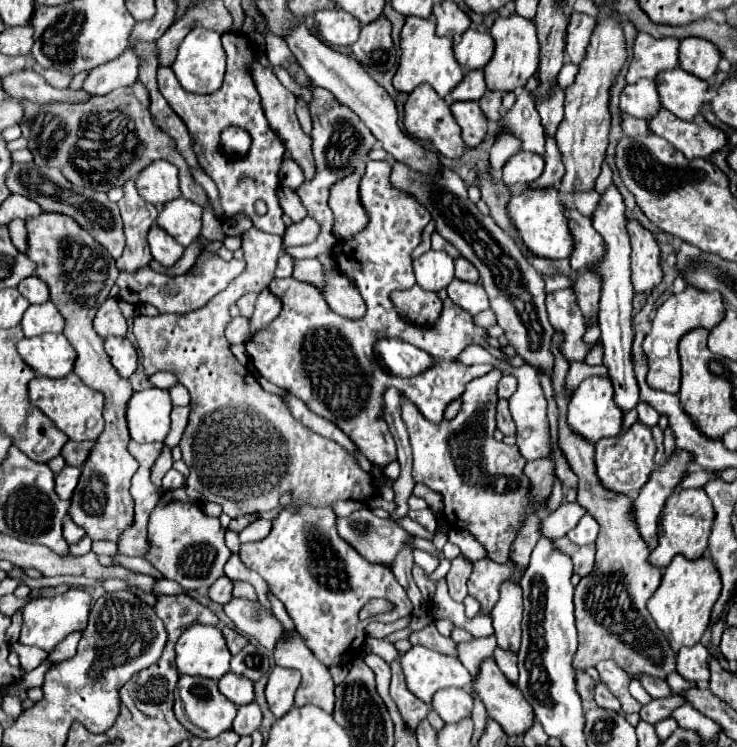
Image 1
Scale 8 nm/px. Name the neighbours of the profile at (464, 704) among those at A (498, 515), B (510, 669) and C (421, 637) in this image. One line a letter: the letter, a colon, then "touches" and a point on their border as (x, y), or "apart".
A: apart
B: apart
C: apart

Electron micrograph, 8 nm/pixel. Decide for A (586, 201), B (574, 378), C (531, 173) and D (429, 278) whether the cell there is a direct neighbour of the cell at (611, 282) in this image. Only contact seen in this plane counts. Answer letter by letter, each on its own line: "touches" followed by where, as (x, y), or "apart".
A: touches (596, 205)
B: touches (605, 367)
C: apart
D: apart

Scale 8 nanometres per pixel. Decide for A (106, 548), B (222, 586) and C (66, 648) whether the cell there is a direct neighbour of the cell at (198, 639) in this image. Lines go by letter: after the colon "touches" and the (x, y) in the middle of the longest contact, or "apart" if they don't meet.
A: apart
B: apart
C: apart

